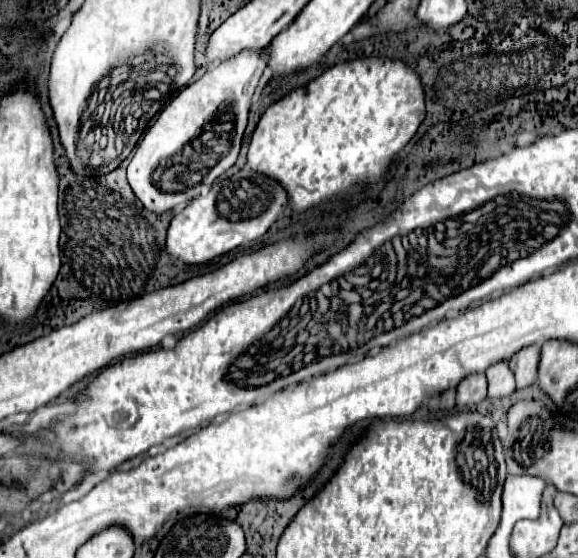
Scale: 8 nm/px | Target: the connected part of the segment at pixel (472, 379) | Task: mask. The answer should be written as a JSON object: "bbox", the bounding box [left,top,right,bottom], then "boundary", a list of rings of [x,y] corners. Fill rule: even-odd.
{"bbox":[457,374,487,408],"boundary":[[[473,374],[467,376],[459,386],[457,386],[457,408],[473,408],[487,396],[487,380],[483,374]]]}

